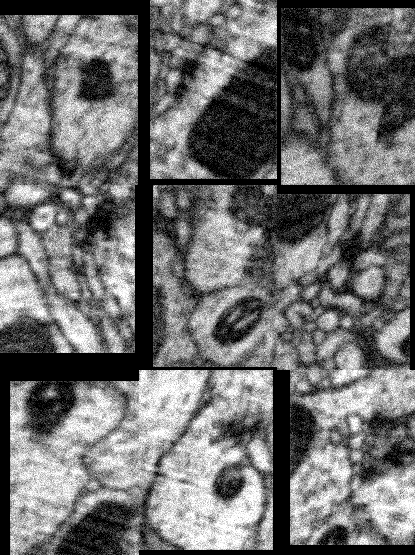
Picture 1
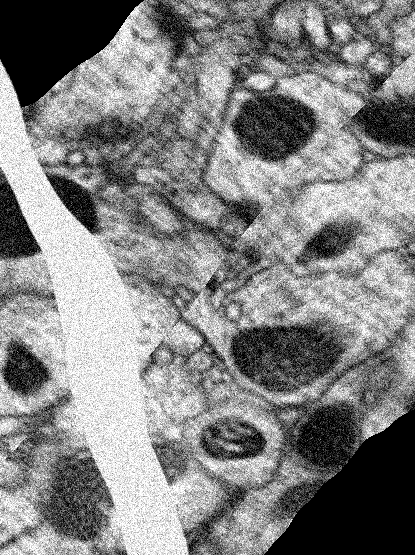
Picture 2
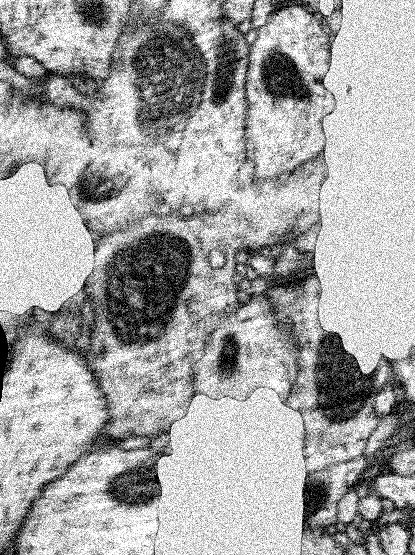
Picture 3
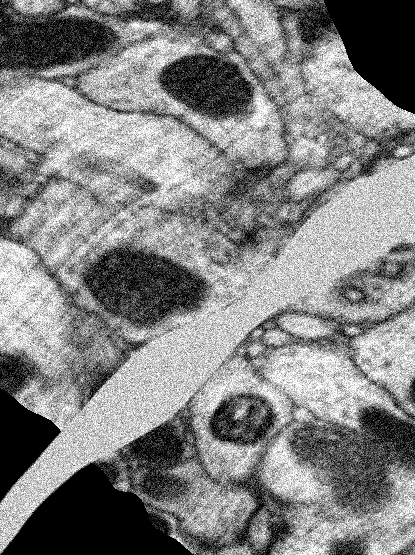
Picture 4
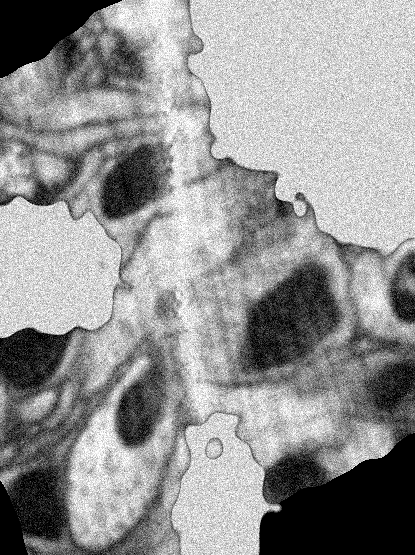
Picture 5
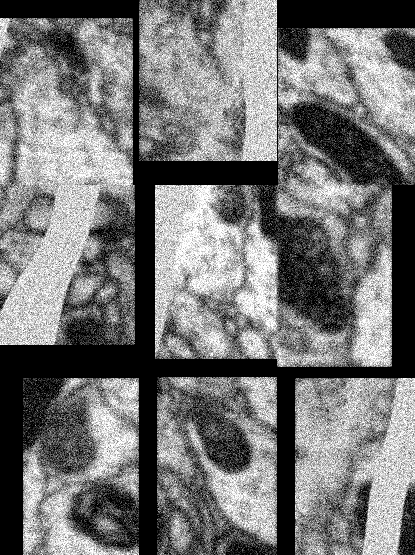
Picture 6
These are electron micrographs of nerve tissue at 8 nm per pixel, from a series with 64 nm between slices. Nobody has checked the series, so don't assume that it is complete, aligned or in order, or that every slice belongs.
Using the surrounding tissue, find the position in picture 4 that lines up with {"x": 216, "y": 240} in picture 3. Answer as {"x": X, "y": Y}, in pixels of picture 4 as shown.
{"x": 237, "y": 269}

